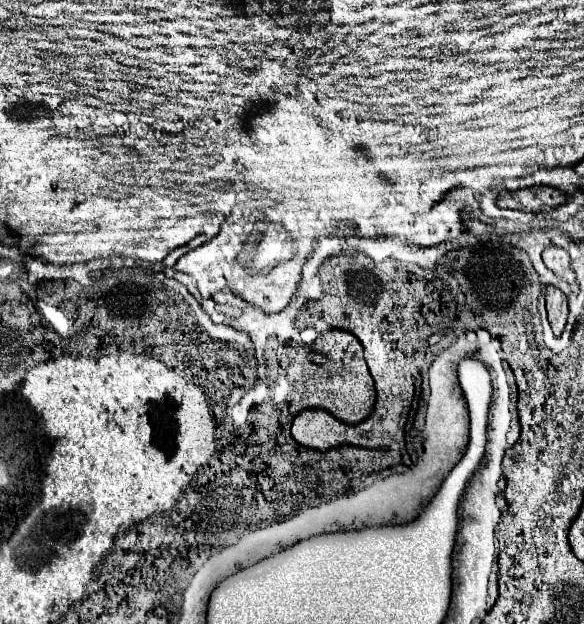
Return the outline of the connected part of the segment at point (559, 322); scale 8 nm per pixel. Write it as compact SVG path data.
M548 287L546 309L548 309L548 321L552 325L552 331L556 337L560 337L568 319L568 303L566 303L566 297L556 287Z

